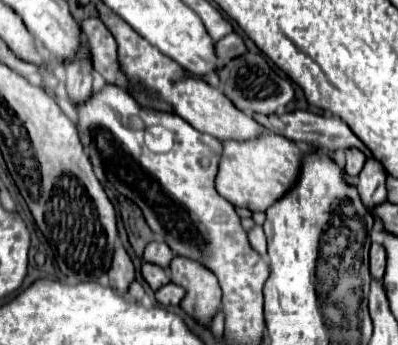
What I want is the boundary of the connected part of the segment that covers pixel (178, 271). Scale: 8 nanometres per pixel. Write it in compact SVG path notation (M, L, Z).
M174 257L170 263L170 281L186 289L180 307L204 327L208 327L220 309L220 285L214 273L192 259Z

